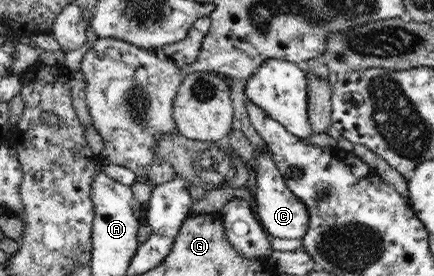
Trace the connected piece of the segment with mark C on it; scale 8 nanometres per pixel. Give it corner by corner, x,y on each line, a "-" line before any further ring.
256,151
255,167
257,175
257,193
255,193
255,212
259,221
271,239
302,238
308,230
310,215
306,205
293,194
285,184
281,172
277,169
270,151

